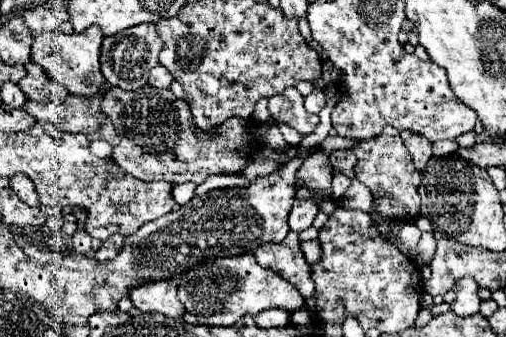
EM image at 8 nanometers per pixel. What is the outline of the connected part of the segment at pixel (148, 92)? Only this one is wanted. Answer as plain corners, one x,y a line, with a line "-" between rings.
144,86
136,92
110,88
102,98
102,110
114,122
114,128
122,138
112,150
112,160
124,172
144,182
166,180
172,184
202,184
212,174
236,174
248,164
248,158
260,146
256,124
242,118
230,118
214,128
212,132
216,132
216,138
198,140
194,136
194,122
188,104
172,98
170,90
154,86

